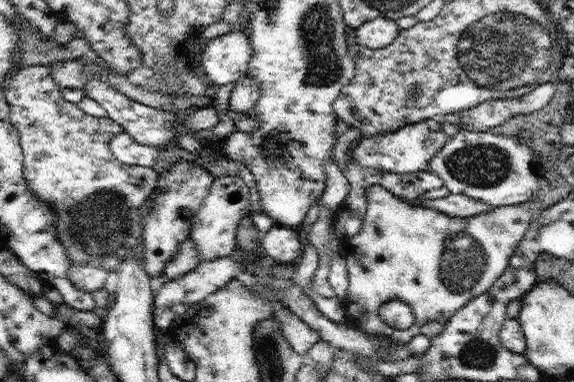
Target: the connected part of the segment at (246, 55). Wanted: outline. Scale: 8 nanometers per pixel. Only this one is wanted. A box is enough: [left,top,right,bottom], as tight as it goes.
[199,27,253,87]

